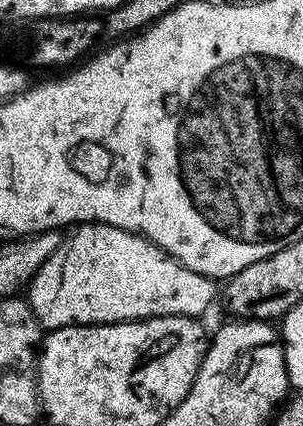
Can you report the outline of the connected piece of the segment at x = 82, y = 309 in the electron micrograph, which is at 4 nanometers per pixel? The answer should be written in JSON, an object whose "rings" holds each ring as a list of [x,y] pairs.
{"rings":[[[82,222],[73,230],[77,229],[40,260],[41,268],[32,272],[27,283],[28,310],[41,319],[53,315],[53,327],[147,319],[150,315],[198,317],[212,303],[214,280],[179,265],[148,239],[105,223]]]}

